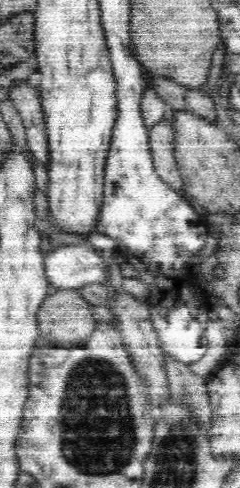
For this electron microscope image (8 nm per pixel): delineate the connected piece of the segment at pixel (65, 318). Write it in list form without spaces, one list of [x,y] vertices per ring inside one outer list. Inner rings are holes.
[[[62,289],[51,291],[42,302],[38,312],[38,323],[41,333],[47,335],[56,346],[82,345],[97,328],[97,321],[93,316],[93,303],[90,303],[79,289]]]

